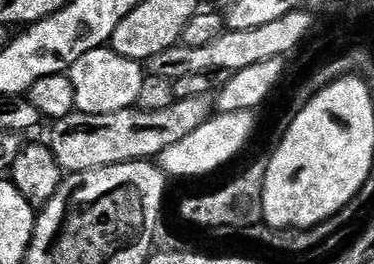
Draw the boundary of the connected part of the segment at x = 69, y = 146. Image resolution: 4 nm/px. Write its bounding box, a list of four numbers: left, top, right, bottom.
[48,94,215,174]

